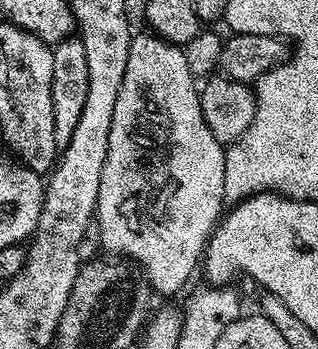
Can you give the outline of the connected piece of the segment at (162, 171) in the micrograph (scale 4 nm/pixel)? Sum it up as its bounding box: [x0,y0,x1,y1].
[94,31,226,293]

